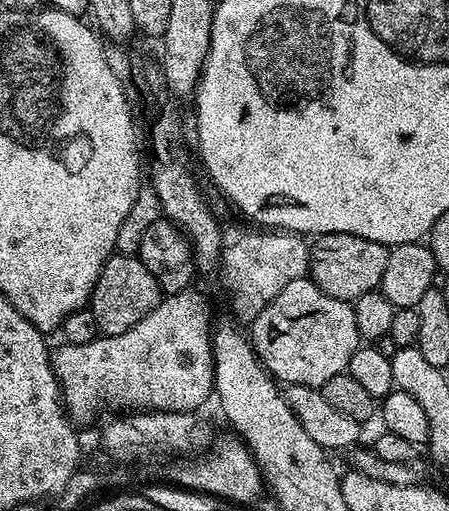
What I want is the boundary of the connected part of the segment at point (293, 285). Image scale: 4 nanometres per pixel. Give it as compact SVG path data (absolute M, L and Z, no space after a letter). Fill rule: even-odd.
M309 277L291 281L259 312L251 325L257 356L270 375L285 385L299 383L324 388L331 377L348 372L351 357L363 343L353 303L329 296Z

